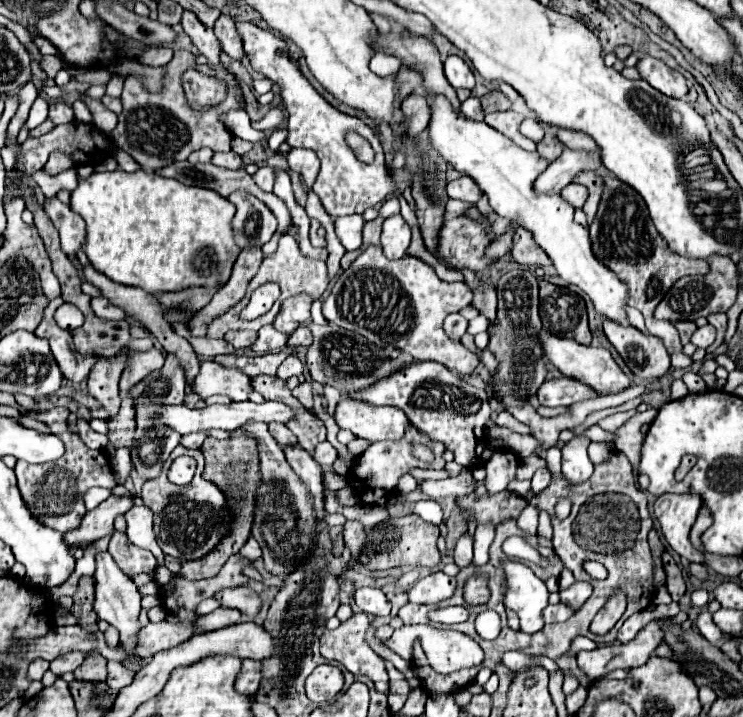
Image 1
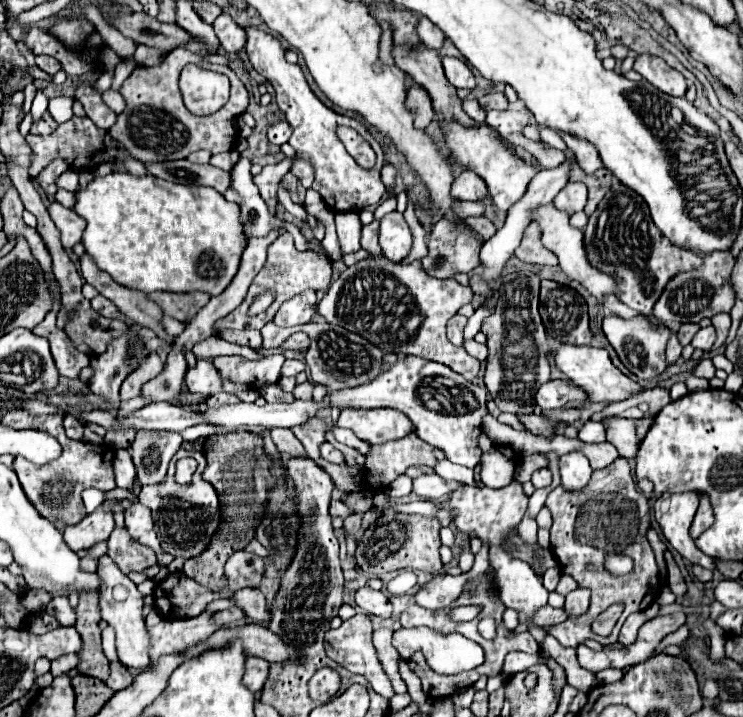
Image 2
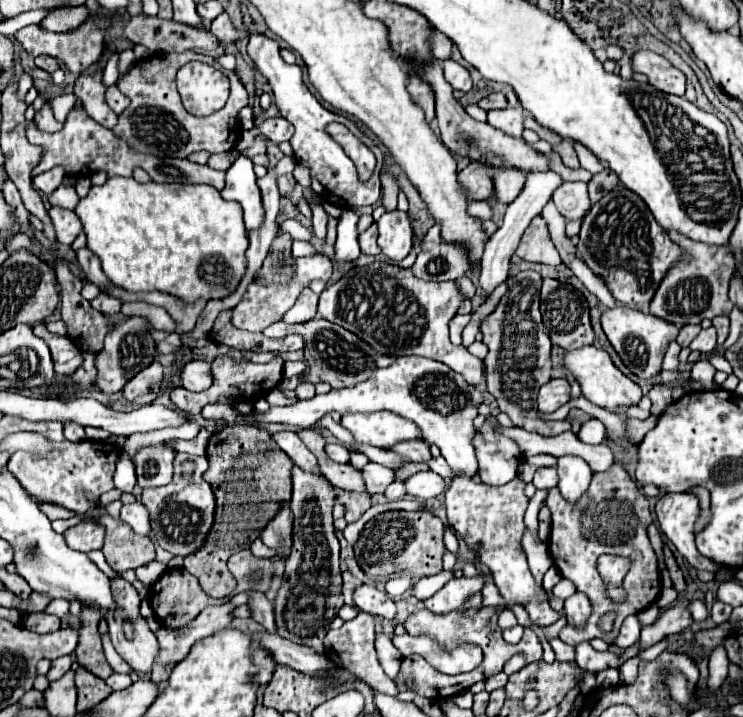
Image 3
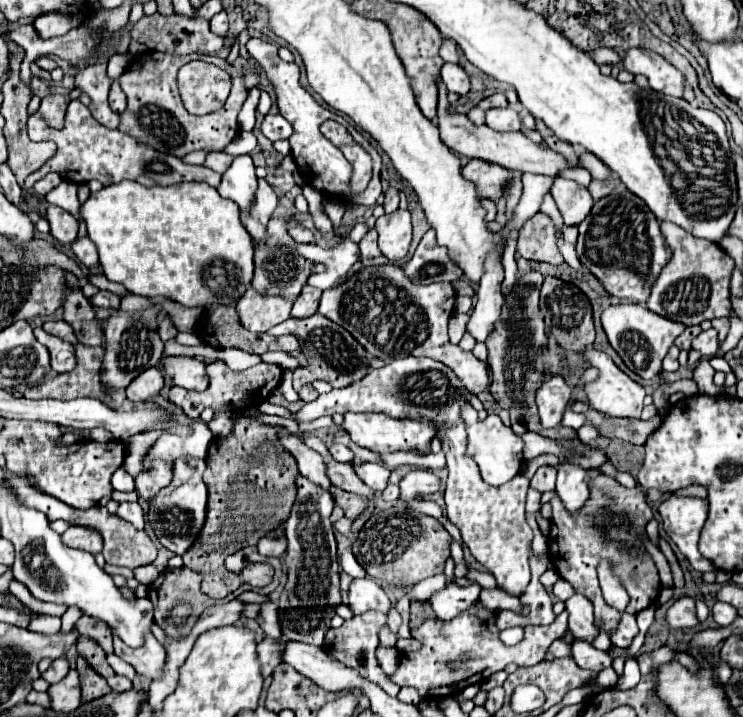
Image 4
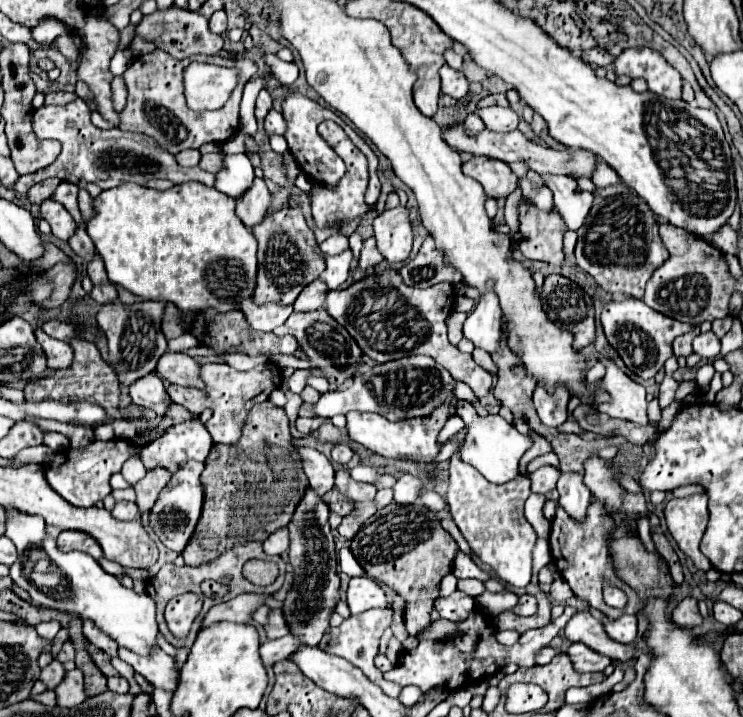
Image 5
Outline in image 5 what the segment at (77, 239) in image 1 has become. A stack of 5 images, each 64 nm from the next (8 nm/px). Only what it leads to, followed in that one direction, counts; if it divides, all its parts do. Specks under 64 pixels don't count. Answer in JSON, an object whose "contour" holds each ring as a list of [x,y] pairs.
{"contour":[[[52,198],[44,200],[40,204],[40,216],[42,216],[42,220],[46,220],[52,226],[52,234],[56,238],[68,240],[74,234],[76,222],[72,220],[72,216],[68,214],[68,210],[60,202],[56,202]]]}

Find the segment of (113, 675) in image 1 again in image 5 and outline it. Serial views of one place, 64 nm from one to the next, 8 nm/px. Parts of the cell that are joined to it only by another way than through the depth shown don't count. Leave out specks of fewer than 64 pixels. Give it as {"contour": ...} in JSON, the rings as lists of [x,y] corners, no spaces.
{"contour":[[[120,676],[107,678],[107,686],[110,691],[118,694],[128,693],[130,687],[127,679]]]}

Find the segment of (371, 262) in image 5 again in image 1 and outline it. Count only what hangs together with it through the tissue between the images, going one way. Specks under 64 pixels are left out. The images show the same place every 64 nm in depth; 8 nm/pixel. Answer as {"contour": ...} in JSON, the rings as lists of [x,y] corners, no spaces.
{"contour":[[[376,218],[372,222],[366,222],[364,224],[364,230],[362,230],[362,246],[380,246],[380,230],[382,230],[382,222],[384,218]]]}

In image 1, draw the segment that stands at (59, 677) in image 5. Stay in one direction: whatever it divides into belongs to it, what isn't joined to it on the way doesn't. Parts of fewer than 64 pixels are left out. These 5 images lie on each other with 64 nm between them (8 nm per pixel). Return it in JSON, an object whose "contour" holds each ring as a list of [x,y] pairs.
{"contour":[[[66,654],[66,656],[56,658],[54,662],[50,662],[50,670],[52,670],[56,676],[62,676],[62,674],[66,674],[66,672],[76,670],[82,662],[84,662],[84,654]]]}

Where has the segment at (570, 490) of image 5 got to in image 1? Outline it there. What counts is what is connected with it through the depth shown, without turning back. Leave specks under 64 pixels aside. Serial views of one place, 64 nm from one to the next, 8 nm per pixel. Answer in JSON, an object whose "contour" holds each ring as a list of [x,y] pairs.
{"contour":[[[576,436],[562,450],[562,474],[570,484],[582,484],[592,476],[592,462],[586,452],[588,444],[590,440]]]}

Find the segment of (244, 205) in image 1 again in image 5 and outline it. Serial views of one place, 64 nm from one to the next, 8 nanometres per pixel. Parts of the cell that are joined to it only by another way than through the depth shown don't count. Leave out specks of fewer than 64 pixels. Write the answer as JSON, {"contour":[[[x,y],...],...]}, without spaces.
{"contour":[[[222,154],[224,166],[216,174],[216,190],[238,198],[254,182],[254,168],[246,154]]]}

